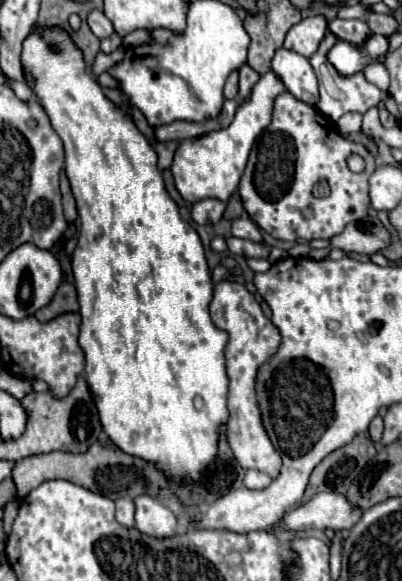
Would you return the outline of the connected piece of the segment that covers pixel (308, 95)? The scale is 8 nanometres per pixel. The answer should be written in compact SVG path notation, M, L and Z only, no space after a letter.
M280 48L272 58L272 70L282 78L288 92L292 92L298 100L316 106L318 104L318 80L314 70L298 52Z

